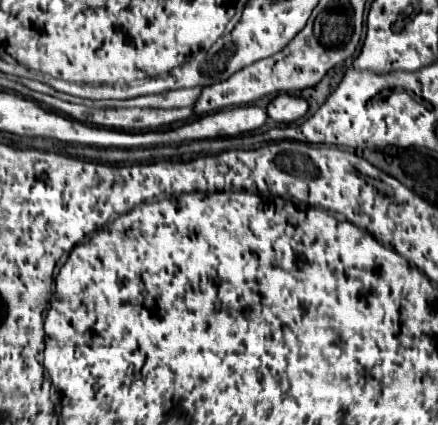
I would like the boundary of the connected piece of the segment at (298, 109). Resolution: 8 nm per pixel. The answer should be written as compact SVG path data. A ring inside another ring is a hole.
M290 94L276 96L266 108L268 118L276 124L292 124L292 122L300 120L306 112L308 112L306 100L290 96Z

